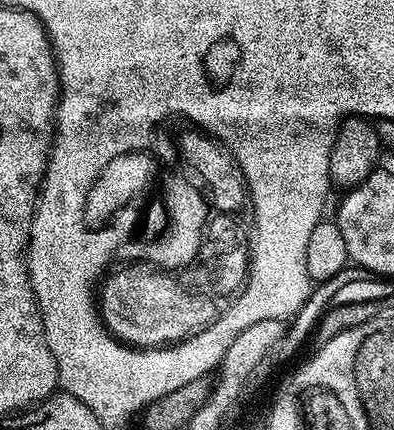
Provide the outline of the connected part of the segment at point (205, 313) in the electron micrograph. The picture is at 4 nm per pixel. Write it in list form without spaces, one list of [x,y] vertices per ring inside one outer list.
[[[146,266],[121,269],[102,282],[99,314],[102,323],[118,342],[138,349],[166,346],[187,339],[213,323],[217,308],[210,296],[190,289],[181,281],[180,284],[168,272]]]

